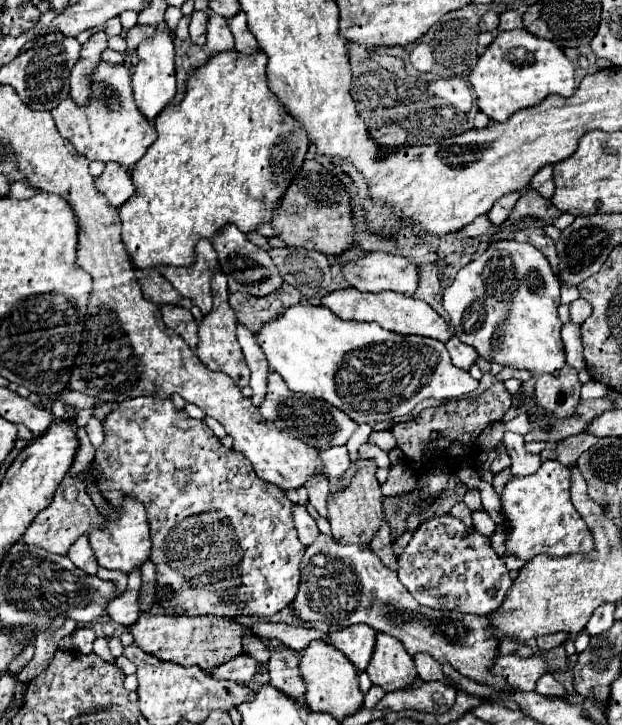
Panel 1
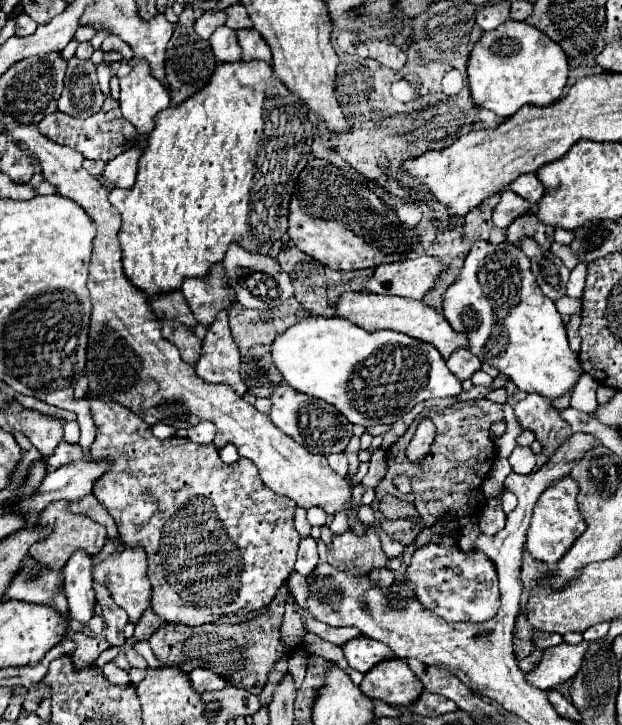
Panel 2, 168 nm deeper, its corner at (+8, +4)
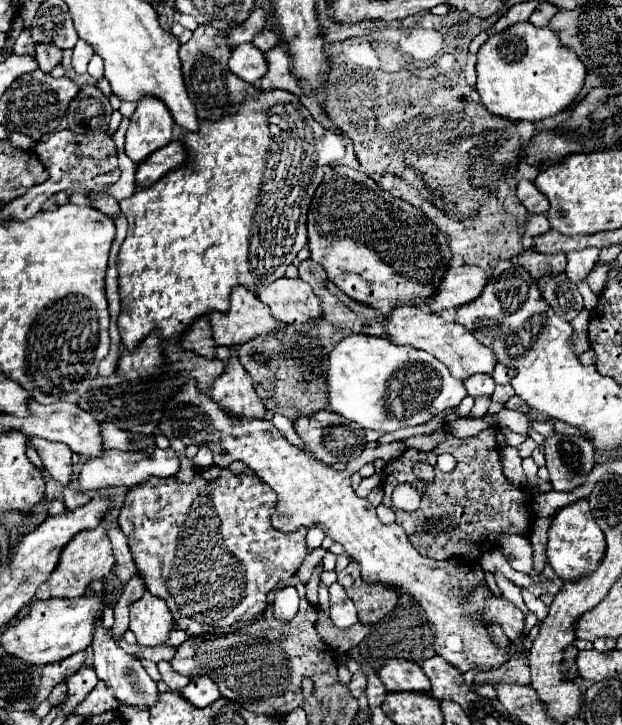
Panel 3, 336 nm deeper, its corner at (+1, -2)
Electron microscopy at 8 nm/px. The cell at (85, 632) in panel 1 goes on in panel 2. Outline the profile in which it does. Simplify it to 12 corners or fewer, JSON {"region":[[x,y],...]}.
{"region":[[72,633],[74,667],[92,665],[110,647],[106,639]]}

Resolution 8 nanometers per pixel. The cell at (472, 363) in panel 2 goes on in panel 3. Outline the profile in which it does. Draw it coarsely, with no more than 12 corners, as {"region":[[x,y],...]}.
{"region":[[471,375],[465,381],[471,397],[493,395],[495,381],[489,375]]}

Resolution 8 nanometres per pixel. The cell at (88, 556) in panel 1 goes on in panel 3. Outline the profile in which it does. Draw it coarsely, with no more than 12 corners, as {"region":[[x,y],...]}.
{"region":[[95,625],[93,663],[121,707],[151,709],[157,683]]}

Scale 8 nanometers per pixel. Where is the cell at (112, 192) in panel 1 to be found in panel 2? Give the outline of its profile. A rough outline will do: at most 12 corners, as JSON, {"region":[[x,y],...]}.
{"region":[[130,147],[106,163],[102,179],[132,187],[142,147]]}

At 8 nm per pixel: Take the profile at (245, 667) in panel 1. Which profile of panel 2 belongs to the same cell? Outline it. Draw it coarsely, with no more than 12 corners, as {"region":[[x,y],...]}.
{"region":[[208,669],[190,671],[190,683],[200,691],[222,689],[228,679]]}

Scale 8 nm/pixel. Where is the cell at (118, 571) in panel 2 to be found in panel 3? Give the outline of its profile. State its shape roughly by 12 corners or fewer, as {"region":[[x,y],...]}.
{"region":[[149,591],[131,605],[139,647],[165,645],[175,621]]}

